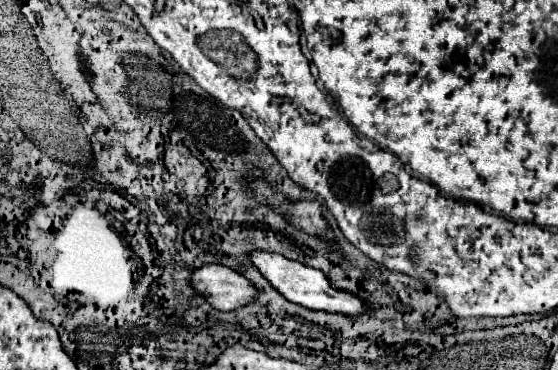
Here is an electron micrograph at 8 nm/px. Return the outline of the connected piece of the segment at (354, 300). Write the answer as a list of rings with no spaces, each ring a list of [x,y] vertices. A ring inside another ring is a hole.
[[[262,251],[252,253],[252,261],[258,267],[258,271],[274,285],[274,289],[278,289],[292,303],[298,303],[308,309],[320,309],[326,313],[340,313],[346,317],[360,317],[370,311],[370,305],[364,299],[360,299],[358,295],[354,295],[350,291],[336,289],[328,281],[328,277],[318,269],[306,267],[306,265],[292,261],[292,259],[286,259],[284,255],[278,255],[278,253],[262,253]]]

